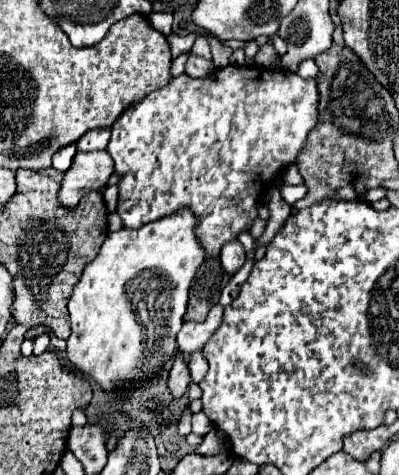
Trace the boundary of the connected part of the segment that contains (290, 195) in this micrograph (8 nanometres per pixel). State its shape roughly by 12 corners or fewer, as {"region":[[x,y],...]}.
{"region":[[284,181],[278,187],[284,189],[282,199],[288,205],[306,197],[306,185],[290,187]]}

